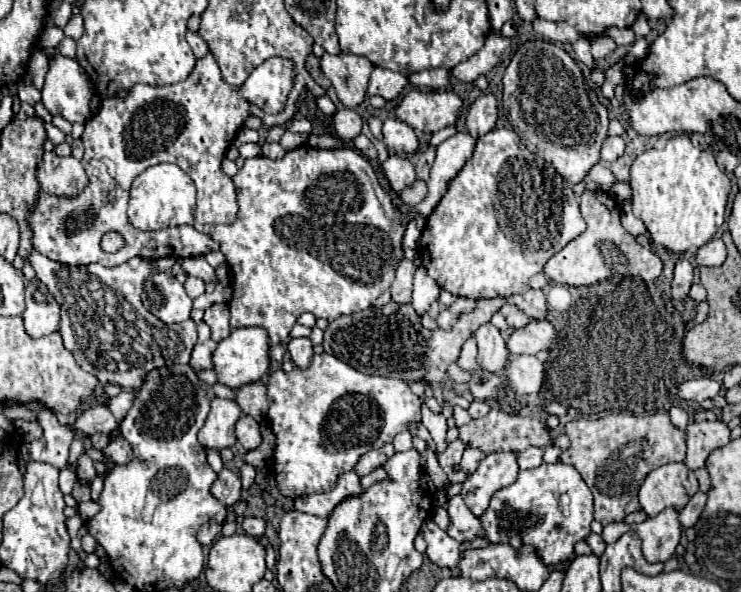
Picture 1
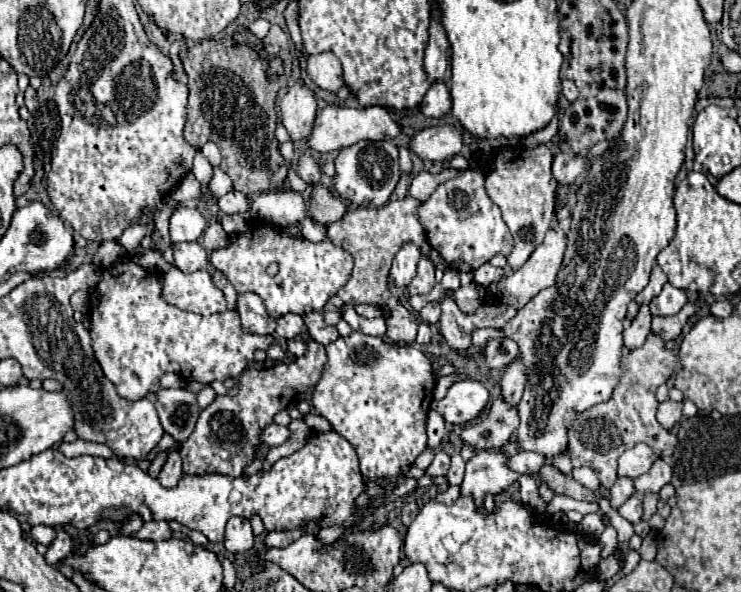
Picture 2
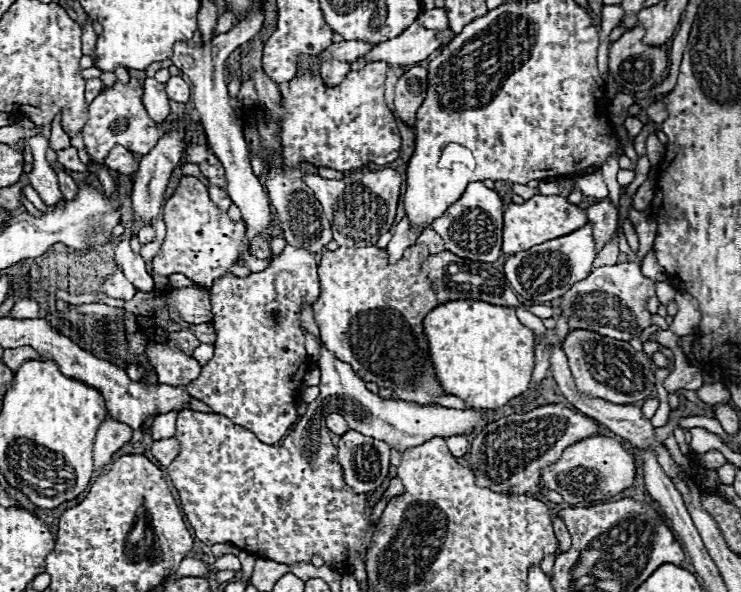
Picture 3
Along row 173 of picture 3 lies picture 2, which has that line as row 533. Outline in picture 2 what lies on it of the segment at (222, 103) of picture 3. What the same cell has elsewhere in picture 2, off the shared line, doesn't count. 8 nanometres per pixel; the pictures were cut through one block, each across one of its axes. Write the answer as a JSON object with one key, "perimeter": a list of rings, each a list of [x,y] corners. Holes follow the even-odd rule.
{"perimeter":[[[230,518],[226,524],[224,546],[228,552],[248,552],[254,544],[254,534],[250,528],[250,520],[246,518]]]}

